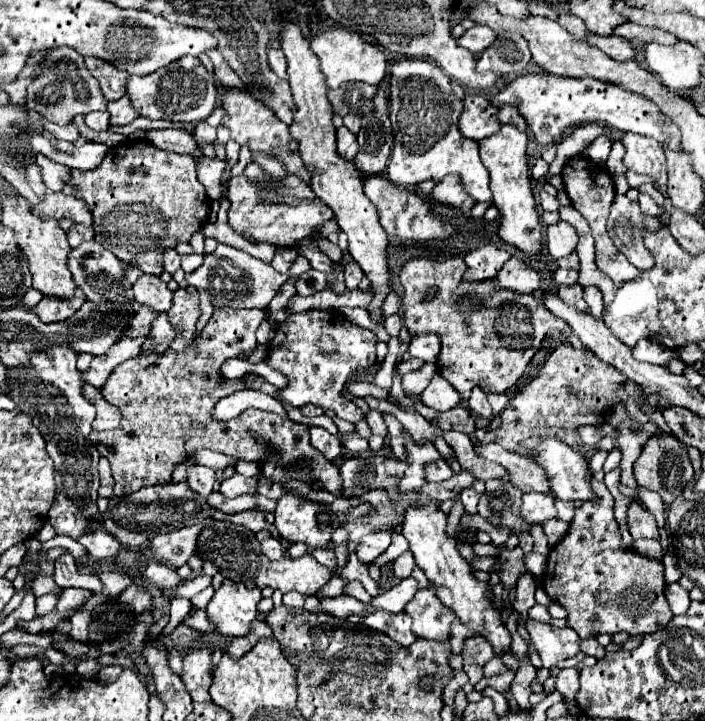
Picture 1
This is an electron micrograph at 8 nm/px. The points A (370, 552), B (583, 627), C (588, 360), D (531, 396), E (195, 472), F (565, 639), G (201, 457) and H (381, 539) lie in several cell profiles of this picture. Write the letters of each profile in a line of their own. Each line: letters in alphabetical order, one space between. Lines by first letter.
A H
B
C D
E
F
G

